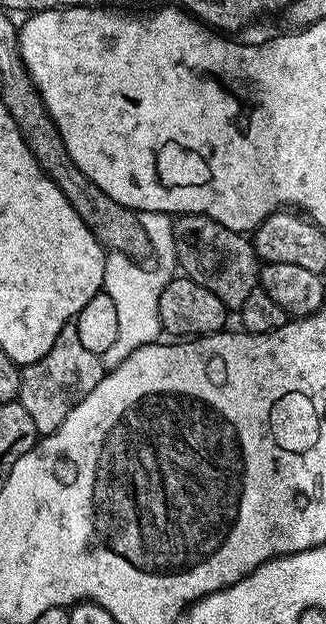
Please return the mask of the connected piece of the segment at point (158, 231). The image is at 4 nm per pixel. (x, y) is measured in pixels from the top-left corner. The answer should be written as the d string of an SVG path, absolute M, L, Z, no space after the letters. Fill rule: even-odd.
M142 213L139 214L139 218L142 223L142 231L146 231L146 239L148 240L148 248L151 256L153 258L156 256L156 266L154 266L153 269L147 269L144 263L122 255L121 253L109 252L107 256L105 256L104 286L102 291L106 295L110 295L110 300L114 303L114 311L118 313L118 339L114 339L112 346L102 355L105 370L117 369L131 353L153 344L153 342L157 340L158 318L156 316L156 308L158 307L158 299L162 295L166 283L172 280L174 270L177 268L176 234L174 232L173 218L167 213Z

